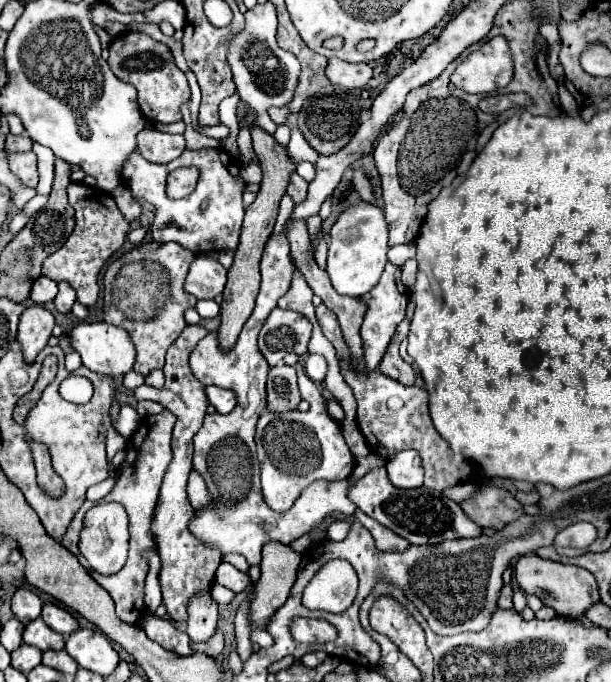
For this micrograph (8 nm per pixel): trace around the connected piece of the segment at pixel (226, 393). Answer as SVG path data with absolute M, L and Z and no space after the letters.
M205 387L205 393L209 397L209 403L217 409L217 413L231 413L237 405L237 395L231 389L221 389L221 387Z

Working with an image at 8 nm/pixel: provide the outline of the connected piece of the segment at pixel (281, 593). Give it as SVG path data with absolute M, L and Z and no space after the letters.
M269 541L265 547L263 547L263 559L261 559L261 579L255 583L255 589L253 589L253 601L251 601L251 607L249 607L249 623L251 623L251 629L265 629L269 619L273 617L273 613L287 601L289 597L289 591L295 583L295 575L297 575L297 567L301 563L301 555L295 553L289 545L283 545L283 543L275 543L275 541Z

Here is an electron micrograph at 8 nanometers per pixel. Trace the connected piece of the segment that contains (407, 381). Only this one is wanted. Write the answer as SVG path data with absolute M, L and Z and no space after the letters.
M405 318L405 321L399 325L399 329L395 331L395 337L391 339L391 345L387 347L387 353L379 365L379 371L395 381L399 381L401 385L413 385L415 383L415 371L411 365L407 365L401 355L399 355L399 345L401 341L407 337L410 328L410 319Z

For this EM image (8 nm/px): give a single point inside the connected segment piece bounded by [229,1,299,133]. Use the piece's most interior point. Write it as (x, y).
(265, 75)

